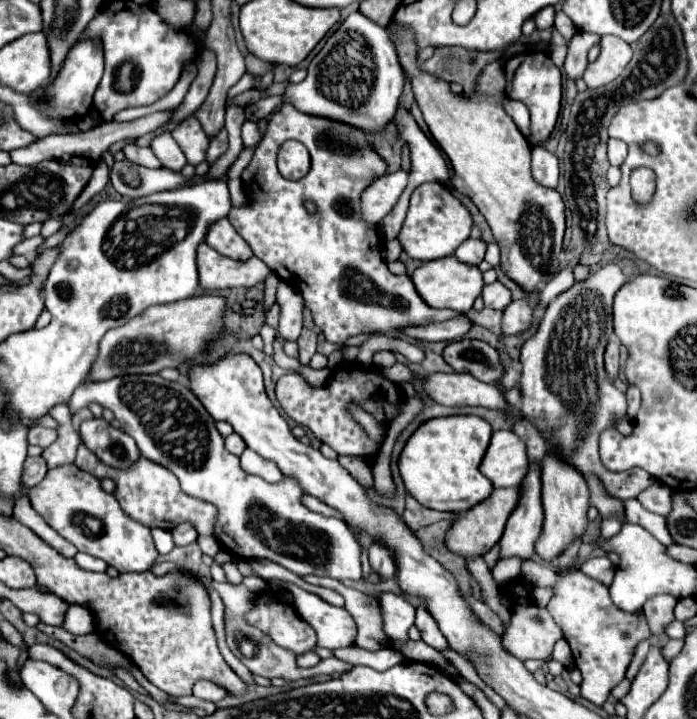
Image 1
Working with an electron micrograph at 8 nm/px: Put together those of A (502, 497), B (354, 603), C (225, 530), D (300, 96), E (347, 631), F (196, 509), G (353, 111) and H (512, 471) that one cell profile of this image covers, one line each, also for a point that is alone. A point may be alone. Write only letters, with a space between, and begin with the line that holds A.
A
B
C
D G
E
F
H

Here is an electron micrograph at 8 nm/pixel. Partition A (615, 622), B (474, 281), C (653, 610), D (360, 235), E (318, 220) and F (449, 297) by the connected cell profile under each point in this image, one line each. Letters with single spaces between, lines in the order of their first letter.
A
B F
C
D E

